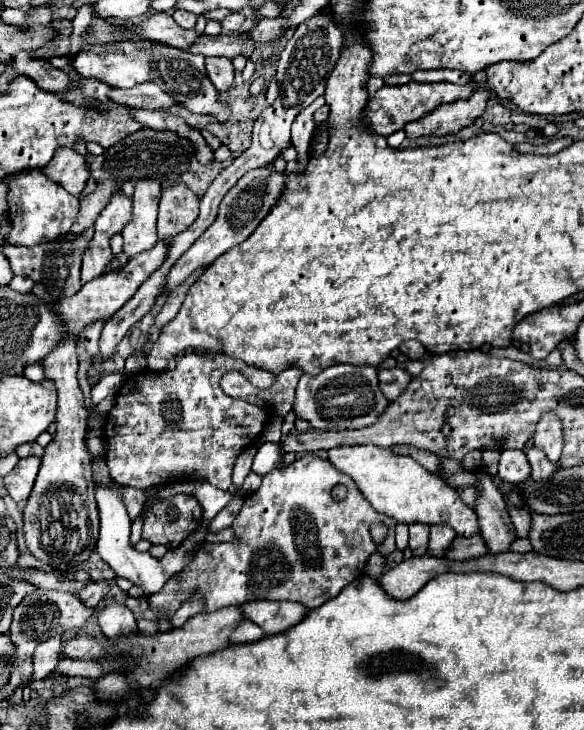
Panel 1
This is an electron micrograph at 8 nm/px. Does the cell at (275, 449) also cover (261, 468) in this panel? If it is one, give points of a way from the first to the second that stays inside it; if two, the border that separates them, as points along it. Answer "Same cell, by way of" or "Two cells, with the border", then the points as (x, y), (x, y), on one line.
Same cell, by way of (268, 457)

